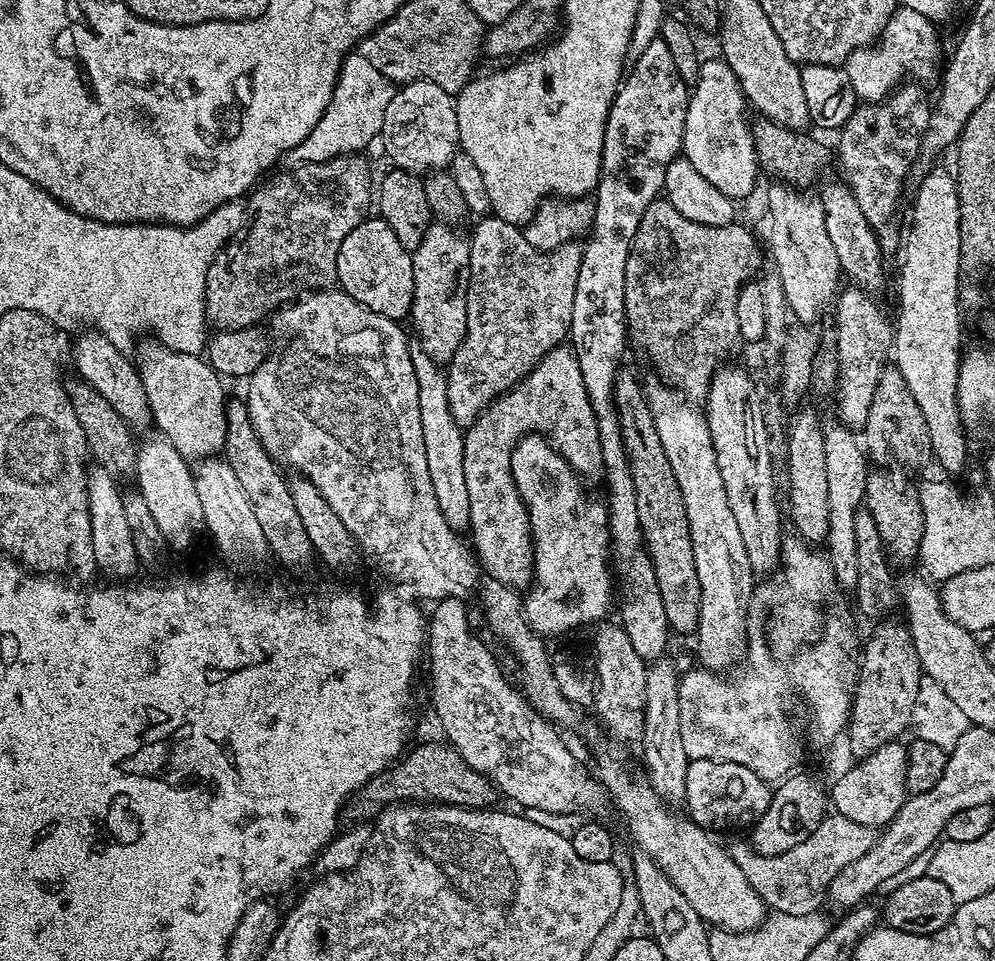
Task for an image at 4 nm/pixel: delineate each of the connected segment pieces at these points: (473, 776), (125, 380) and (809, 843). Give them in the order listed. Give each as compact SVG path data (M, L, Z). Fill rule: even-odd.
M420 744L410 752L380 775L367 780L364 787L356 793L360 798L360 804L356 804L356 808L364 808L364 818L368 818L368 808L378 808L383 812L386 805L401 802L453 804L459 808L481 810L491 809L495 805L492 804L498 799L495 784L468 766L451 744Z
M81 332L84 333L74 340L74 360L76 356L79 379L94 386L94 390L98 390L98 394L102 394L102 398L106 398L106 402L110 402L110 406L114 406L114 410L118 410L118 414L133 429L149 427L152 424L152 411L146 400L146 390L142 386L139 367L133 361L131 364L124 357L125 353L116 348L114 342L110 342L101 332Z
M839 814L825 815L824 820L799 846L786 850L786 854L767 856L757 852L751 843L727 845L728 853L734 858L738 870L746 874L746 882L754 886L754 890L764 899L765 905L773 911L784 914L810 914L821 911L828 895L830 882L846 866L858 862L862 854L876 844L877 833L858 822L850 822L850 818Z

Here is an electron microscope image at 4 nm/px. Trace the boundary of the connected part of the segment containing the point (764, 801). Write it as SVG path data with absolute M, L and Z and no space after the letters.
M696 759L688 763L686 774L686 790L684 791L684 806L687 806L687 815L693 823L709 830L721 830L720 828L749 827L769 809L772 801L771 785L759 778L752 770L734 762L718 762L712 759Z

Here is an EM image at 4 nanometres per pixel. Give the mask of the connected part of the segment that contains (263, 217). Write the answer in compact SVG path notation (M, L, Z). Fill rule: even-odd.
M364 154L335 156L326 162L297 164L283 170L273 180L265 179L247 197L247 220L242 235L224 245L206 274L204 314L213 329L237 332L259 325L264 315L265 319L301 294L333 287L337 283L338 250L346 234L365 220L371 204L373 207L374 176L372 180L372 168Z

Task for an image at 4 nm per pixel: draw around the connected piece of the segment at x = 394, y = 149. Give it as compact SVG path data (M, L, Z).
M412 80L401 85L386 106L381 142L391 163L404 171L424 174L447 169L460 148L453 95L429 80Z

